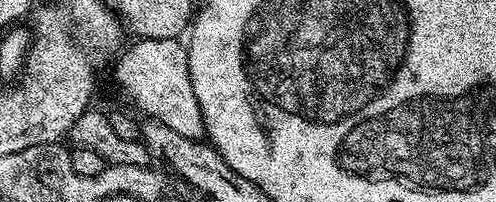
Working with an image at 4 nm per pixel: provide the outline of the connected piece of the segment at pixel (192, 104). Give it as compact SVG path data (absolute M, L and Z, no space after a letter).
M137 39L132 43L113 69L118 87L154 122L179 131L179 135L192 141L204 138L205 124L189 79L186 46L177 39Z

